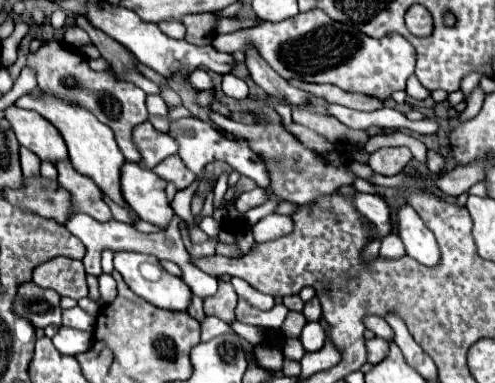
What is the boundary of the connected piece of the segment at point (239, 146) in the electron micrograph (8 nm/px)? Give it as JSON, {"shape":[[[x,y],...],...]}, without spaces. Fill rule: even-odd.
{"shape":[[[181,118],[181,120],[173,120],[171,122],[171,136],[179,142],[179,158],[183,160],[183,164],[193,172],[199,174],[205,164],[213,162],[213,160],[223,160],[227,162],[233,170],[237,170],[243,176],[249,176],[251,180],[257,182],[257,186],[267,188],[267,166],[265,162],[261,162],[259,158],[255,158],[253,150],[247,146],[247,142],[237,140],[237,138],[225,138],[217,128],[213,128],[209,122],[201,122],[199,118]]]}

